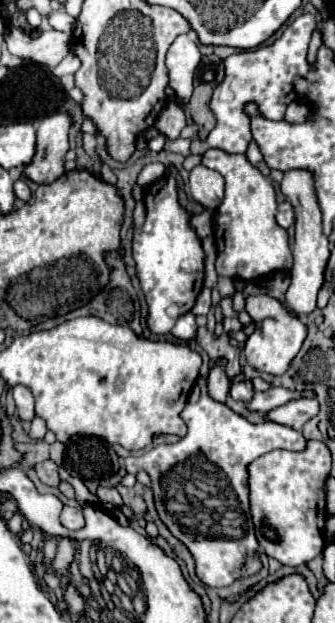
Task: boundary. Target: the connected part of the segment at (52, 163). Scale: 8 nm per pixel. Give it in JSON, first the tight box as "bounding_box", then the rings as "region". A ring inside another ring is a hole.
{"bounding_box":[25,112,73,184],"region":[[[57,112],[41,120],[37,128],[35,160],[25,168],[25,176],[37,184],[57,180],[65,168],[65,154],[69,150],[69,128],[73,118],[69,112]]]}

